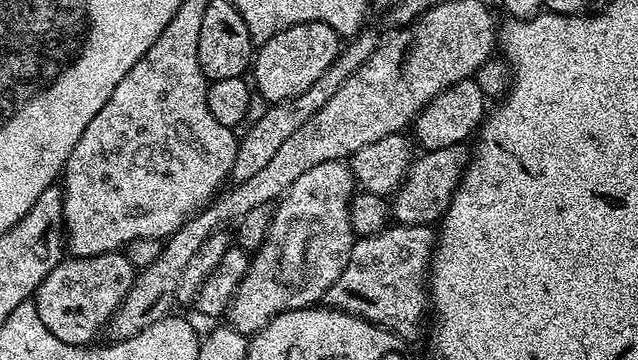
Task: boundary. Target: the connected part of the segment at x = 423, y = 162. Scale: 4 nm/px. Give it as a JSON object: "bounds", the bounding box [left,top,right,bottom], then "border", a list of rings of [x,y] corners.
{"bounds":[390,143,470,226],"border":[[[467,143],[442,146],[423,153],[424,157],[413,159],[404,181],[400,183],[390,200],[390,216],[397,224],[410,226],[435,225],[444,219],[446,210],[456,193],[456,187],[468,169],[470,148]]]}

